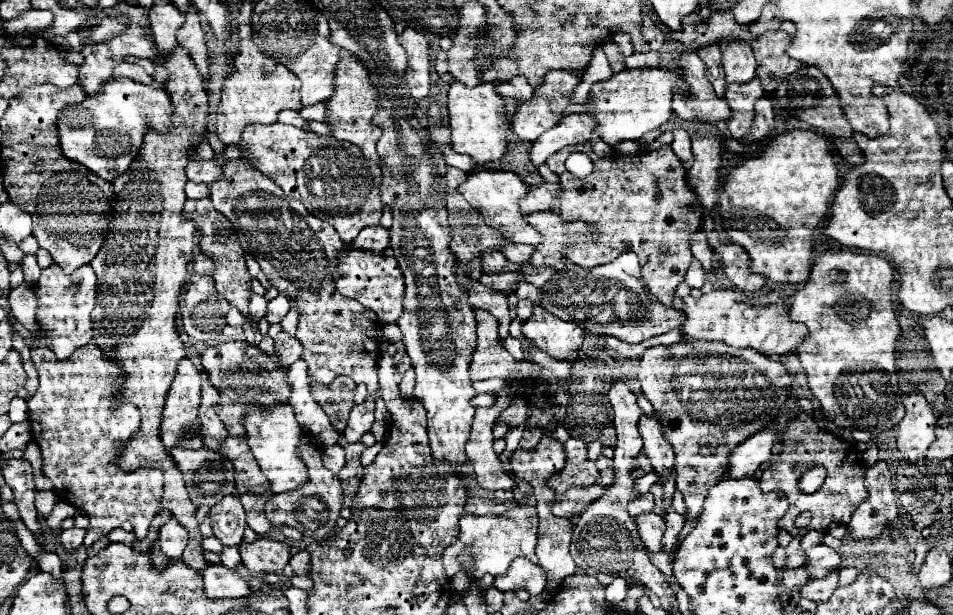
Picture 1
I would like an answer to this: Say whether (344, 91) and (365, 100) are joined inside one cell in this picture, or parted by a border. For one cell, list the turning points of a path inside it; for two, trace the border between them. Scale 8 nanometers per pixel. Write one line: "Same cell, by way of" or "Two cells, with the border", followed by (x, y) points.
Same cell, by way of (354, 95)

